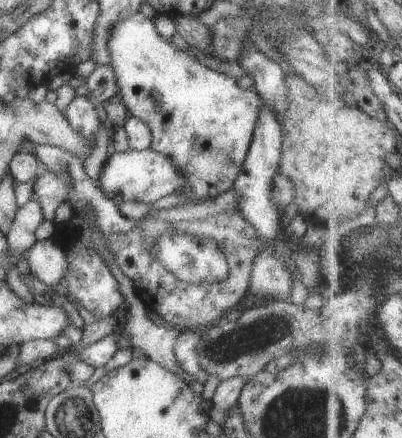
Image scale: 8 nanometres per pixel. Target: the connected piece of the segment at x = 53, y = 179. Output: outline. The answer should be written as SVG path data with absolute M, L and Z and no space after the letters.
M42 170L32 182L31 200L40 204L45 220L51 220L58 204L66 200L70 187L70 178L67 175L56 175Z

